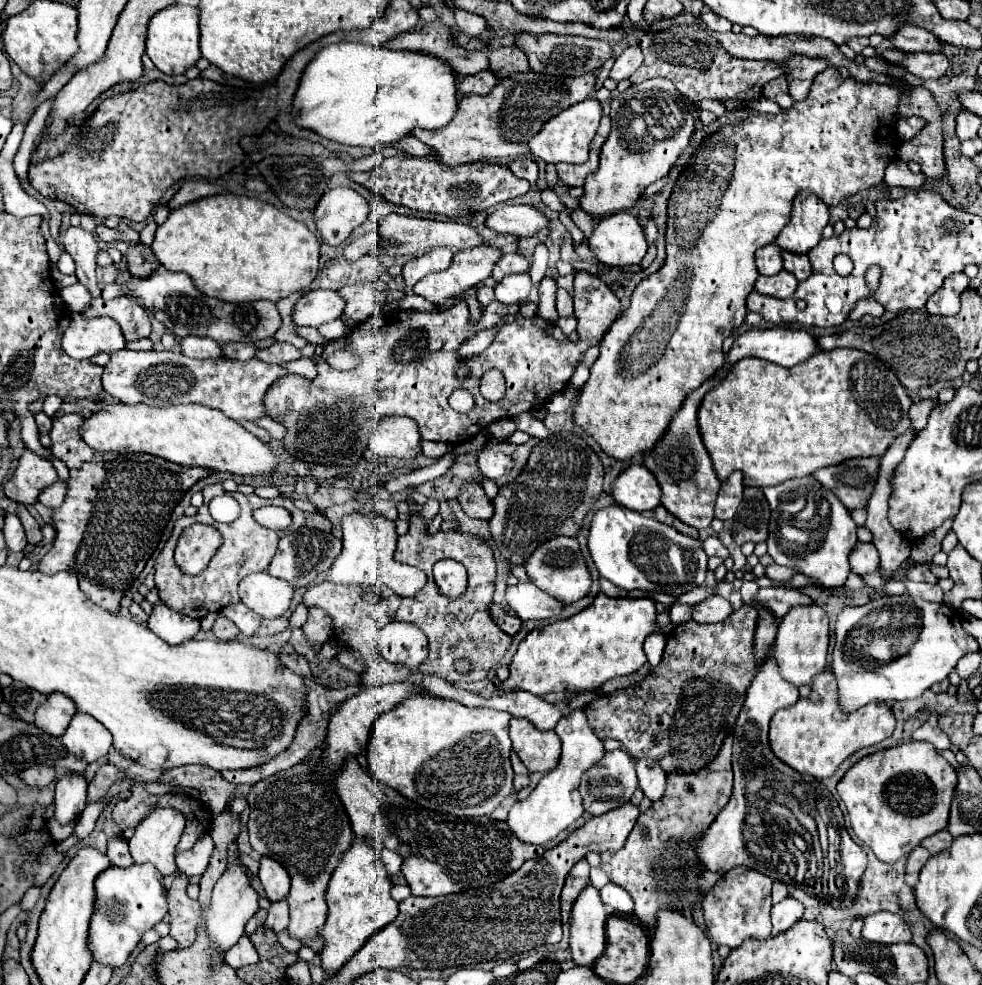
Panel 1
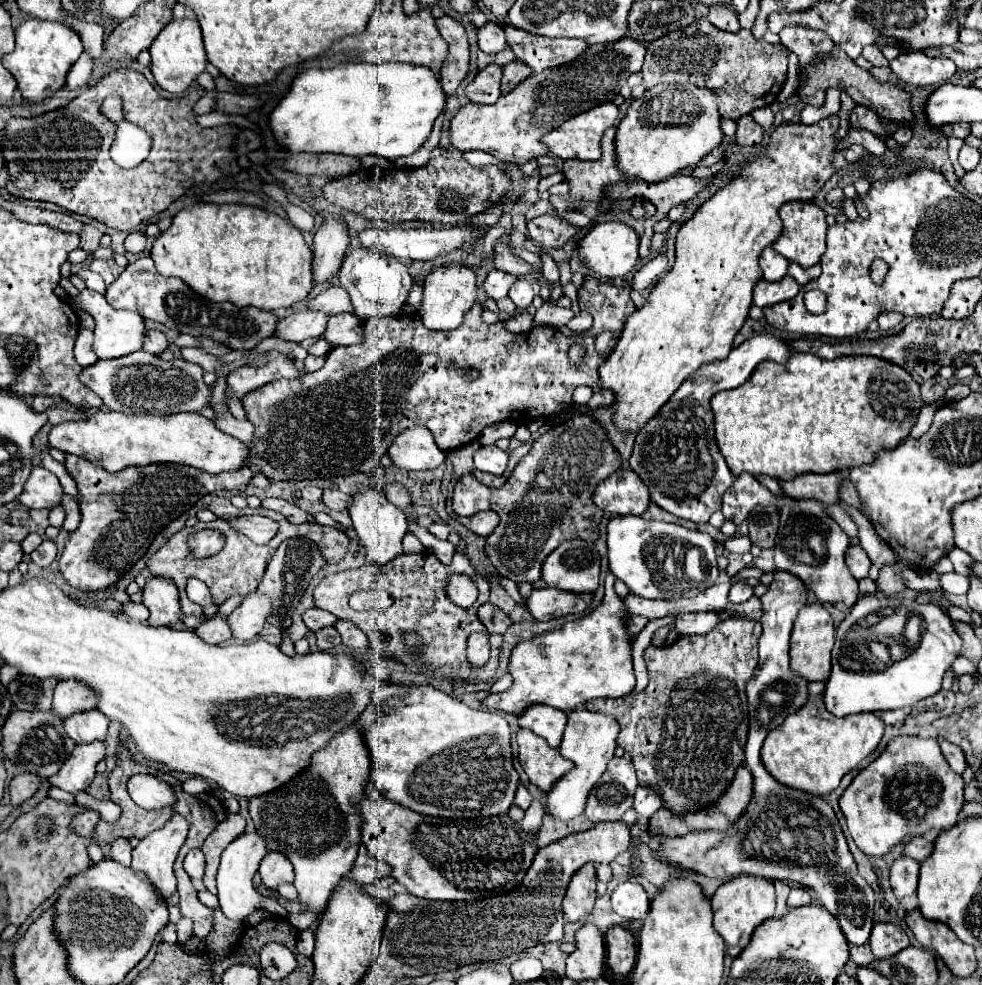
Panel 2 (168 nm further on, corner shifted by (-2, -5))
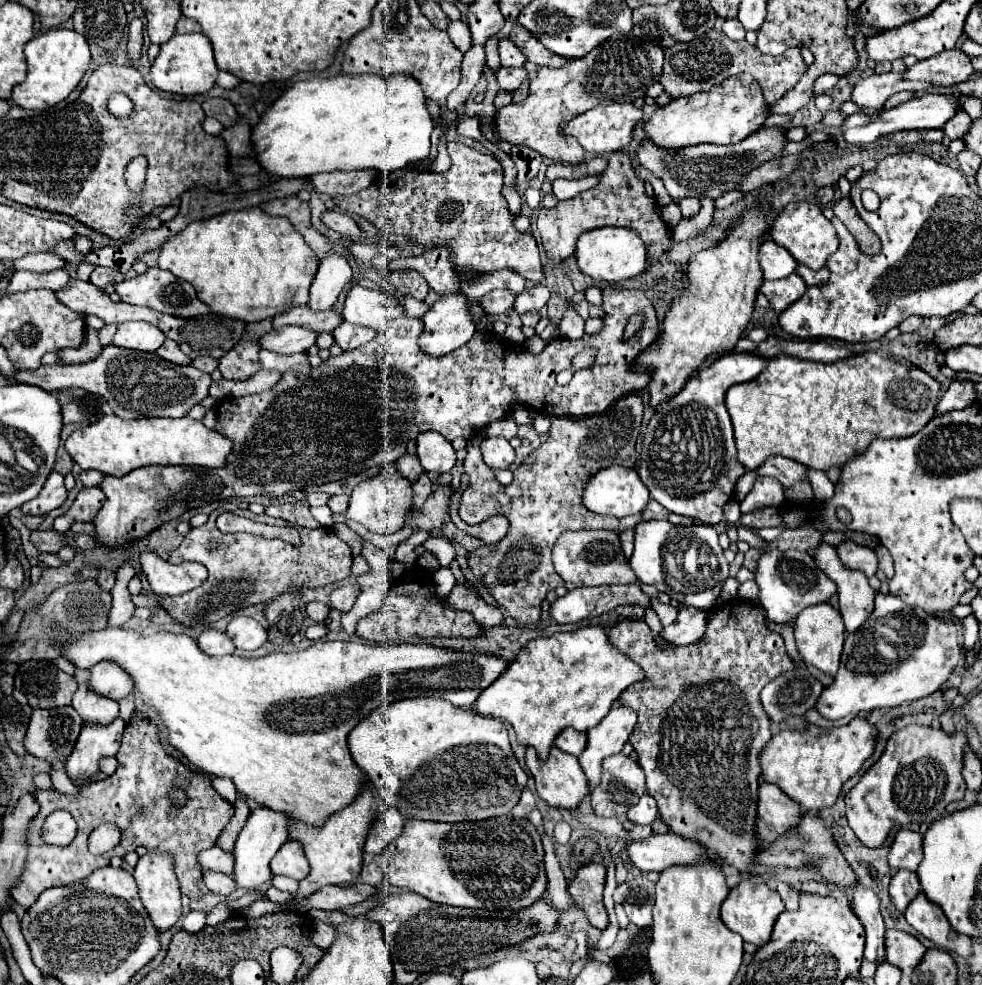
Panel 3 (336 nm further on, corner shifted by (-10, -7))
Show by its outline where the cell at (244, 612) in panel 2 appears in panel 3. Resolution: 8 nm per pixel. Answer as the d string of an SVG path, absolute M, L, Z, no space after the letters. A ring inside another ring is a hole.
M233 617L225 633L235 643L237 649L245 651L259 649L267 641L265 629L251 617Z

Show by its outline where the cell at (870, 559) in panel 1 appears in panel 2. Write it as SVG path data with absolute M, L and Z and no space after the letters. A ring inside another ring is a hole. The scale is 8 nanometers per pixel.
M859 545L847 549L847 553L845 553L845 563L847 563L847 567L849 567L849 571L853 573L855 579L867 577L869 569L871 569L871 559L869 559L869 555L865 553L865 549L859 547Z

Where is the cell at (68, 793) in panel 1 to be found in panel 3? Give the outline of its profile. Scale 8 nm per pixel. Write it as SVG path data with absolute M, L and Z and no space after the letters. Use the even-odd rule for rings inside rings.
M121 717L113 719L109 725L85 723L79 737L77 737L75 749L67 759L67 775L69 775L69 779L73 779L73 781L89 781L89 779L93 779L93 773L99 773L99 759L101 757L113 757L119 751L125 727L127 727L127 723Z

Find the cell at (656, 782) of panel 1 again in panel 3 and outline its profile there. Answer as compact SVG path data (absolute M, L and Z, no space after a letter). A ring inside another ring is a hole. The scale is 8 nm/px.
M645 795L637 805L633 805L627 813L625 819L629 819L631 823L639 823L639 825L651 825L657 819L657 807L655 807L655 799L651 799L649 795Z

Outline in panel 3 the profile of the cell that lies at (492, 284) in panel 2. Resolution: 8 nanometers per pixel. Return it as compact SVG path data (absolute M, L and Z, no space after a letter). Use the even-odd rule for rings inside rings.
M497 289L497 291L491 291L481 297L481 305L483 305L485 313L489 313L489 315L511 311L513 301L515 301L515 295L507 289Z

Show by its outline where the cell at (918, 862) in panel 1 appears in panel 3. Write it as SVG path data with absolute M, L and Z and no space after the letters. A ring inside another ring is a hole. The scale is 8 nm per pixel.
M897 871L895 877L891 879L891 885L889 885L889 897L891 897L891 903L899 909L899 911L905 911L907 903L911 903L911 899L917 895L919 891L919 879L915 873L911 871Z

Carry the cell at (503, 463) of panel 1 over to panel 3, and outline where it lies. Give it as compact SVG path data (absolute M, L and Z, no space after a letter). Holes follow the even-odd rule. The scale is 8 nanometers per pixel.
M485 437L481 443L481 455L491 469L509 469L515 459L513 447L503 437Z

